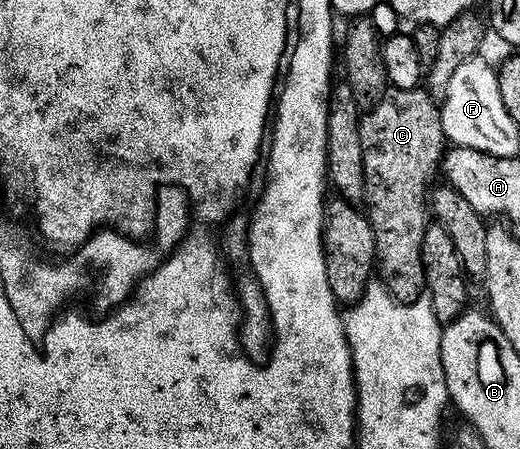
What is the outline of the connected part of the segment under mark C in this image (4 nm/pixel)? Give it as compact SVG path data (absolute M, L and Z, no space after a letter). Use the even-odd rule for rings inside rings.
M389 85L380 103L359 116L357 130L361 165L364 167L364 211L372 229L378 229L378 235L373 237L390 233L390 225L394 225L394 233L398 233L402 225L410 225L410 221L402 221L402 217L414 217L414 229L418 229L418 225L430 225L429 191L437 182L436 175L438 173L439 176L448 142L443 131L441 108L427 88L419 85L412 89L400 89Z

